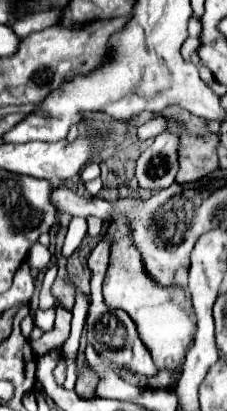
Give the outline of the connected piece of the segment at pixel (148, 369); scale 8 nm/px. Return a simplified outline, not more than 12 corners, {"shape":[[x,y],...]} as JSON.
{"shape":[[110,239],[92,251],[88,341],[96,353],[134,373],[158,373],[136,323],[110,309],[102,281]]}

